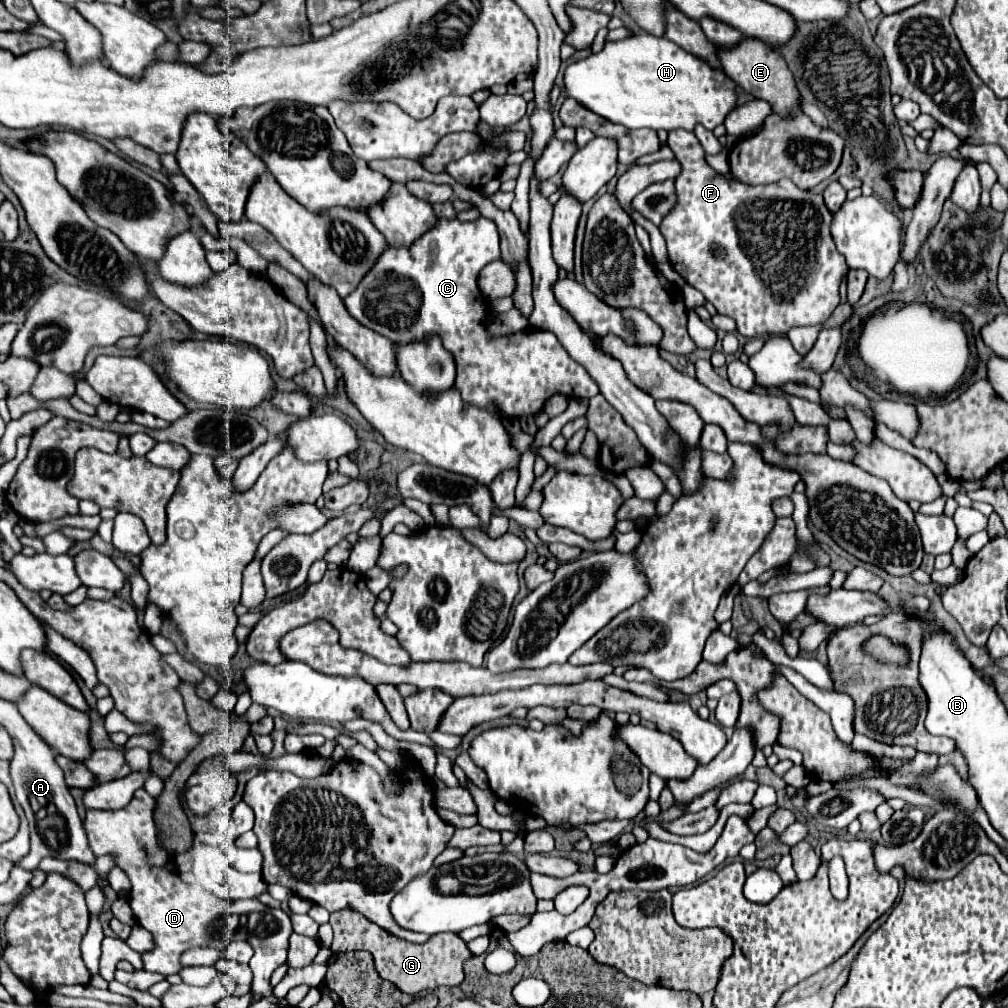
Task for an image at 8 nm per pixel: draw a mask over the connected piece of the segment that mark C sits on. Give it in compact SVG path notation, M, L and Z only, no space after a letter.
M478 217L470 223L460 223L458 219L438 219L436 227L420 237L412 247L388 247L380 255L376 267L362 279L360 287L344 299L348 313L364 327L388 337L392 343L418 343L426 337L440 337L446 351L452 353L456 361L456 383L454 387L462 395L464 407L496 407L502 417L520 419L524 415L536 415L548 397L554 393L594 397L598 395L596 381L588 371L568 357L560 347L556 335L550 331L518 331L512 335L490 337L486 329L488 303L478 289L478 273L490 261L500 259L500 237L496 225L490 219Z

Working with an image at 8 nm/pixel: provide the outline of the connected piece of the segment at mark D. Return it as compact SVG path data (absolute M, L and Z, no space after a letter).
M138 789L128 807L118 811L86 809L84 821L94 855L100 857L114 853L118 857L116 865L124 869L132 881L128 903L136 915L136 921L154 937L154 947L140 953L144 969L162 975L178 973L182 969L180 957L188 947L218 947L220 941L226 943L228 939L244 939L254 949L252 991L262 997L272 995L270 975L286 961L288 955L288 937L292 935L290 915L284 909L270 909L258 899L226 901L210 891L200 891L196 885L184 883L178 877L170 855L158 845L156 825L152 819L154 807L156 799L144 789Z

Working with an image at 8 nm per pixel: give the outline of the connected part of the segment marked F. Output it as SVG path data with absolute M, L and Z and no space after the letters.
M676 129L668 133L667 145L673 151L676 159L682 165L682 171L676 181L674 181L674 187L676 187L676 203L674 207L670 209L670 213L662 219L660 223L660 233L662 237L666 239L666 247L668 247L668 259L670 259L670 265L692 285L696 287L714 307L718 313L724 313L728 317L732 317L736 321L736 329L738 333L742 333L744 337L758 337L758 335L772 335L772 333L788 333L792 327L808 327L808 325L822 325L830 315L832 311L840 305L840 293L838 293L838 287L840 287L840 281L842 277L848 273L848 267L846 267L846 261L844 257L836 251L834 243L832 243L832 237L830 237L830 219L832 219L832 213L824 207L824 201L822 201L822 195L816 195L816 193L810 193L810 191L802 191L798 189L790 179L780 179L778 183L770 183L770 185L746 185L738 179L728 179L724 177L722 173L716 173L708 163L706 163L706 157L704 157L704 149L700 147L700 141L696 139L696 135L692 131L686 131L686 129Z

